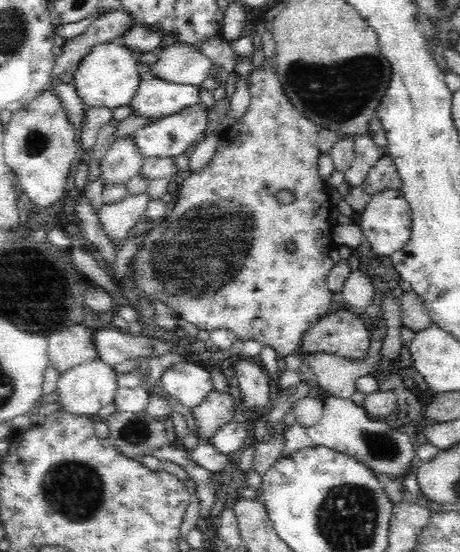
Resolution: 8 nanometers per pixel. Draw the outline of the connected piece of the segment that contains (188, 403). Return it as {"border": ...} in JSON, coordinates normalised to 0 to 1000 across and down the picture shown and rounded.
{"border":[[[400,650],[365,665],[352,679],[343,710],[409,745],[443,728],[467,707],[457,668],[417,650]]]}

